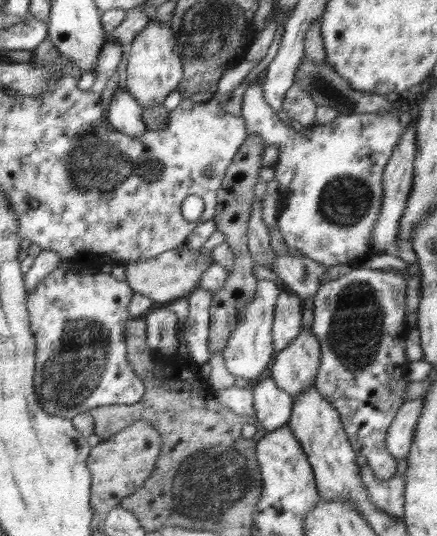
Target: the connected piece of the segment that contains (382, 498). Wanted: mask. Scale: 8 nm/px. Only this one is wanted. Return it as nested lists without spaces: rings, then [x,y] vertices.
[[[368,465],[360,468],[360,476],[367,497],[377,510],[383,510],[387,512],[387,516],[393,518],[404,516],[404,476],[395,476],[385,482],[379,482]]]

